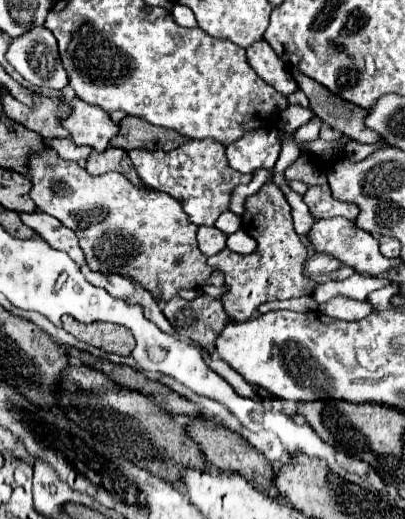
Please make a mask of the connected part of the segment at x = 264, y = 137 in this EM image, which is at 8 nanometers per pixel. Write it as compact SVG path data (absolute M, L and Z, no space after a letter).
M277 127L249 131L227 147L229 165L241 173L253 173L257 169L273 169L281 151Z

